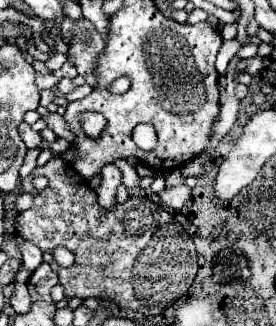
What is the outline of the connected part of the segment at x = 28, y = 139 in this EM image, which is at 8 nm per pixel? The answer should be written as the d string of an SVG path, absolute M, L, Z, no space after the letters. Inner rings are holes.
M21 122L17 130L19 130L19 136L21 136L21 140L23 140L23 144L27 148L37 148L41 144L41 134L39 132L33 132L27 122Z

